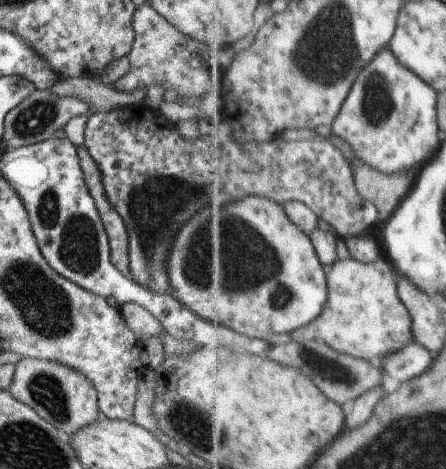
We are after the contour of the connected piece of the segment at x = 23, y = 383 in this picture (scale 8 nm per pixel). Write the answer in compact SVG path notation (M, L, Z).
M23 357L15 364L9 391L17 401L31 406L45 421L72 438L79 428L97 421L100 411L92 382L78 369L57 360Z

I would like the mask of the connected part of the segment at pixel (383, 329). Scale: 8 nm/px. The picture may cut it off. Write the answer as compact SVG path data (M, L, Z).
M356 257L338 259L330 270L327 270L329 282L329 299L327 308L315 321L308 326L299 328L292 333L292 337L299 343L318 342L330 345L343 353L348 353L358 358L378 362L380 358L387 357L394 351L403 349L414 340L413 318L411 310L399 293L399 279L394 268L384 258L374 262L362 262Z

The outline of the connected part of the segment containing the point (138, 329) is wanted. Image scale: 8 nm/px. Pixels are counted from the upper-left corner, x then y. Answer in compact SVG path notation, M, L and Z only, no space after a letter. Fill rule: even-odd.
M125 302L119 307L125 323L137 336L140 344L148 338L162 334L162 323L148 309L133 302Z

